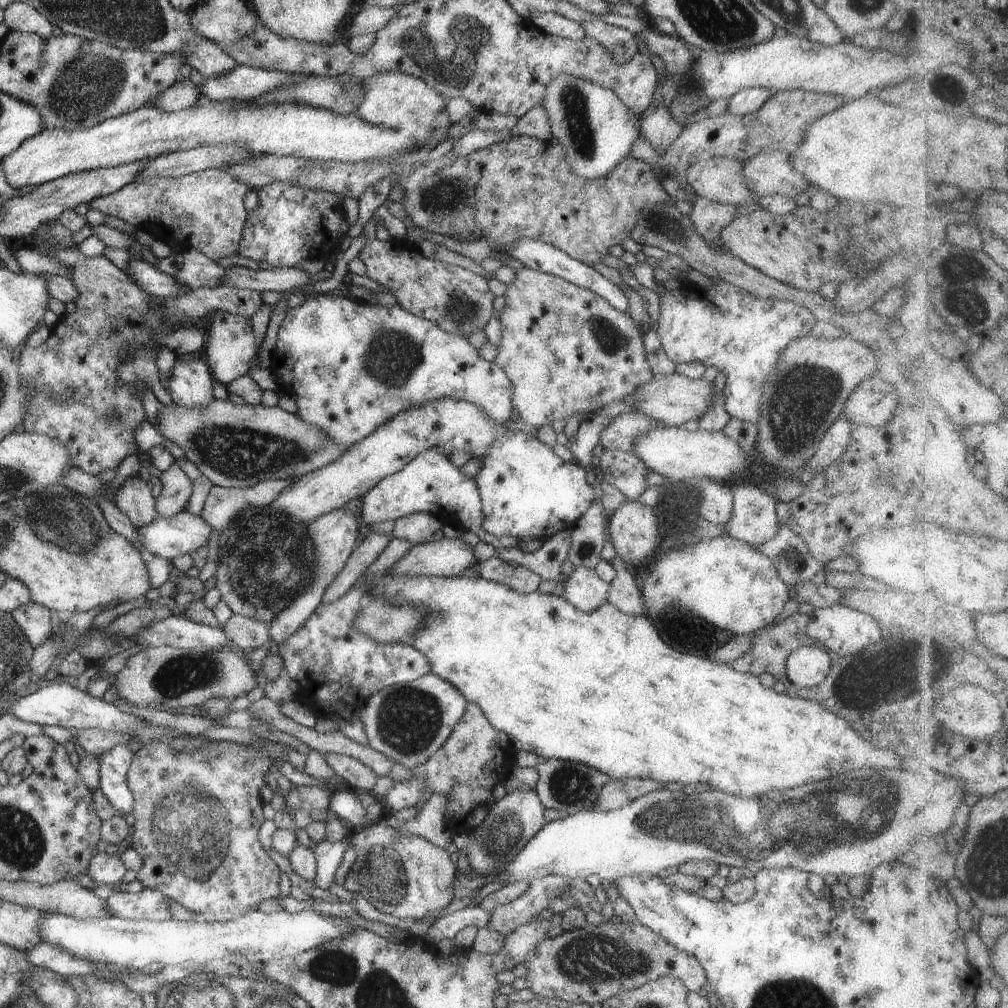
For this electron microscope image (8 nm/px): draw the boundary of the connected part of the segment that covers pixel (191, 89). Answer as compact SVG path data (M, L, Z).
M180 78L170 88L155 96L153 106L164 112L178 112L184 108L192 107L200 102L198 85L189 79Z

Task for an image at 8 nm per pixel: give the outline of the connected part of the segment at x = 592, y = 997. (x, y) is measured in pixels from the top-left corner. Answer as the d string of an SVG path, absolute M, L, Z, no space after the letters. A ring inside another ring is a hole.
M611 920L546 937L530 950L523 964L528 968L528 988L534 994L572 1004L602 1004L606 998L664 976L681 980L688 992L698 993L707 984L705 970L694 955L678 950L644 925L615 925Z

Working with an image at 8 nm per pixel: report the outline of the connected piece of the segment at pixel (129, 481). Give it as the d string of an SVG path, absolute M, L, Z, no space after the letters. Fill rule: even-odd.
M139 474L126 478L124 484L113 495L113 501L119 510L130 518L135 529L148 526L148 522L154 522L157 516L152 485Z

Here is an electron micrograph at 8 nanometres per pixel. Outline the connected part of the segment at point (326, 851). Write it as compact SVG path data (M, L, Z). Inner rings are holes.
M343 839L340 842L323 840L316 844L316 848L313 851L316 858L315 887L326 890L332 886L336 870L338 870L344 852L350 847L350 844L351 842L346 842Z

